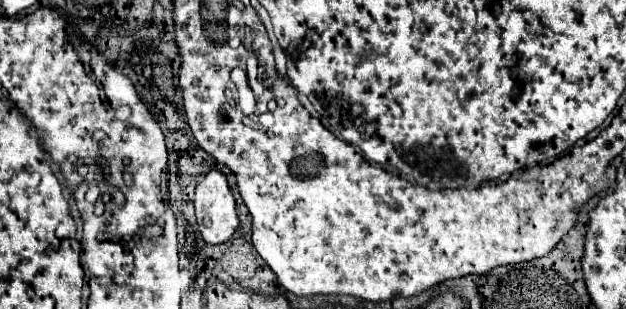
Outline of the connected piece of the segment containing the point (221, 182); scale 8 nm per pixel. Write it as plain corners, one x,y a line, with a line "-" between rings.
216,169
198,183
194,207
200,235
210,245
226,243
240,227
236,199
232,195
228,179

